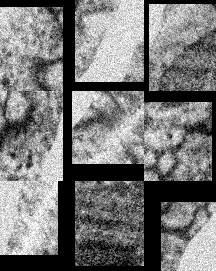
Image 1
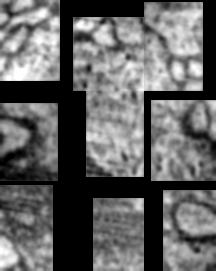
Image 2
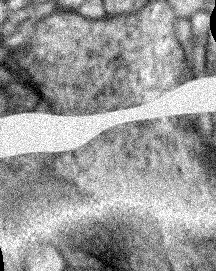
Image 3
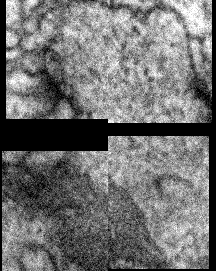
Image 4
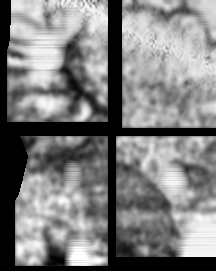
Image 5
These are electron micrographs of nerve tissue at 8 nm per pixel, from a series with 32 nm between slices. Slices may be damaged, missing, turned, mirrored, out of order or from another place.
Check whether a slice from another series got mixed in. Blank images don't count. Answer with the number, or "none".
none

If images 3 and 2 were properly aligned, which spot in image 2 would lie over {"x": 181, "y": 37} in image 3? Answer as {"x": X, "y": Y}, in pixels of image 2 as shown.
{"x": 178, "y": 77}

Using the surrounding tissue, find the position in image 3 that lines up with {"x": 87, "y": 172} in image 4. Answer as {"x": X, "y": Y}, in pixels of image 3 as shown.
{"x": 75, "y": 179}

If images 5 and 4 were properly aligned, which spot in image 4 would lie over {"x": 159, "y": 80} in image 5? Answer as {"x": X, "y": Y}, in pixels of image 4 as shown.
{"x": 122, "y": 77}

